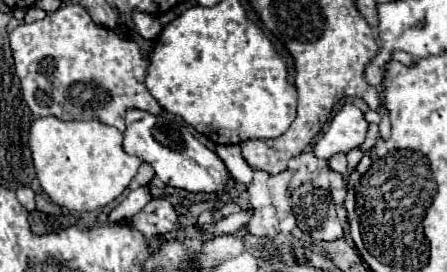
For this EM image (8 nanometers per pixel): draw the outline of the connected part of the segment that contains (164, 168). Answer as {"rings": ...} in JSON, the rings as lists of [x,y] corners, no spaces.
{"rings":[[[127,110],[127,130],[123,140],[123,150],[127,154],[139,156],[143,162],[151,164],[155,174],[161,182],[167,186],[183,188],[193,194],[223,194],[229,190],[229,172],[225,168],[225,162],[219,158],[217,152],[209,150],[205,144],[201,144],[183,122],[169,120],[163,116],[153,116],[143,110]]]}

